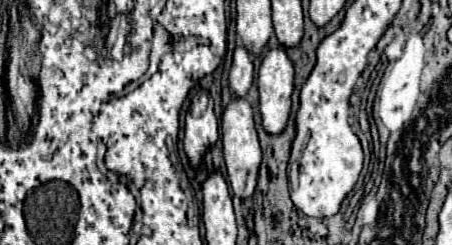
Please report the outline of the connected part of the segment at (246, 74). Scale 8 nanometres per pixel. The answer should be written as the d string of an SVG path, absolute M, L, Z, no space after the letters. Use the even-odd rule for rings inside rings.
M237 46L235 54L233 54L233 66L231 66L231 72L229 72L229 86L233 88L235 96L245 98L251 84L253 84L251 56L243 46Z

